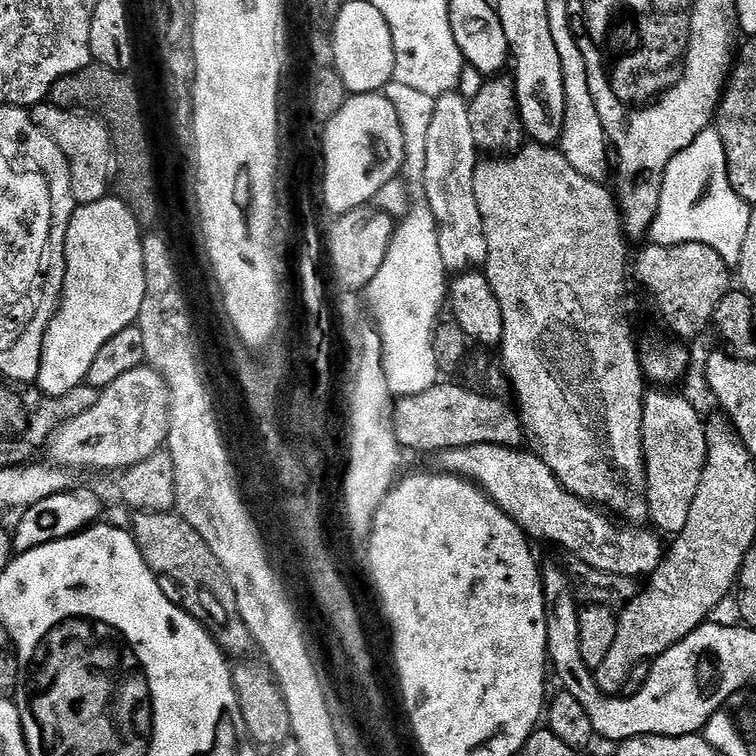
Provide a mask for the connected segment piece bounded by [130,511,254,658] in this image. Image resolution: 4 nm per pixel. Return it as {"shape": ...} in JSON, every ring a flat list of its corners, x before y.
{"shape":[[175,511,171,512,141,512,131,517,132,525,130,531,132,539,136,541,138,550,142,554,142,558,146,562,146,566,157,578,169,580,174,587,180,591,178,603,185,612,189,612,192,617,197,620,204,628,208,629,208,633,212,635,212,639,224,649,229,657,244,658,248,651,253,651,254,641,250,630,246,626,246,622,242,618,242,614,238,610,238,598,235,590,232,589,232,583,229,582,228,576,224,573,224,568,218,562,218,558,210,550,210,546,204,541,202,536,194,530,194,526,190,526,190,522,186,522]]}

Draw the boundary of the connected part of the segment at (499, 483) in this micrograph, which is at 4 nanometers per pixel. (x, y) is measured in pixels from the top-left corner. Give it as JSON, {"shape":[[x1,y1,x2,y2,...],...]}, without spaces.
{"shape":[[496,446,452,448,449,452,439,453,439,471,444,474,463,476,465,480,472,481,533,541,549,540,550,543,557,544,558,547,565,548,568,552,573,552,580,559,579,563,583,567,629,578,651,577,666,555,665,545,660,545,659,538,661,539,661,537,655,531,652,531,653,533,631,532,628,528,619,528,612,521,615,519,611,515,605,514,599,507,589,504,586,500,580,500,574,494,566,491,560,485,559,478,550,470,550,466,546,466,546,462,542,462,539,456,531,451,528,451,529,453,524,451]]}

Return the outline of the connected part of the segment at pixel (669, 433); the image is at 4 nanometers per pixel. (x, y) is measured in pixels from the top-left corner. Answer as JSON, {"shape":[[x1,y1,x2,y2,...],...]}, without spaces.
{"shape":[[668,390,652,391,644,397,642,418,644,472,648,476,646,512,661,533,675,534,686,526,694,494,698,494,702,482,702,470,708,464,706,420,686,397,671,396]]}

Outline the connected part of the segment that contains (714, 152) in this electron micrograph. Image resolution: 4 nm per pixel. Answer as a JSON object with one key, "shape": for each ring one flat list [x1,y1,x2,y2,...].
{"shape":[[710,126,670,162,650,240,666,248,675,244,705,244,725,264,736,266,740,262,752,215,747,202,740,200,730,186,726,150,715,127]]}

